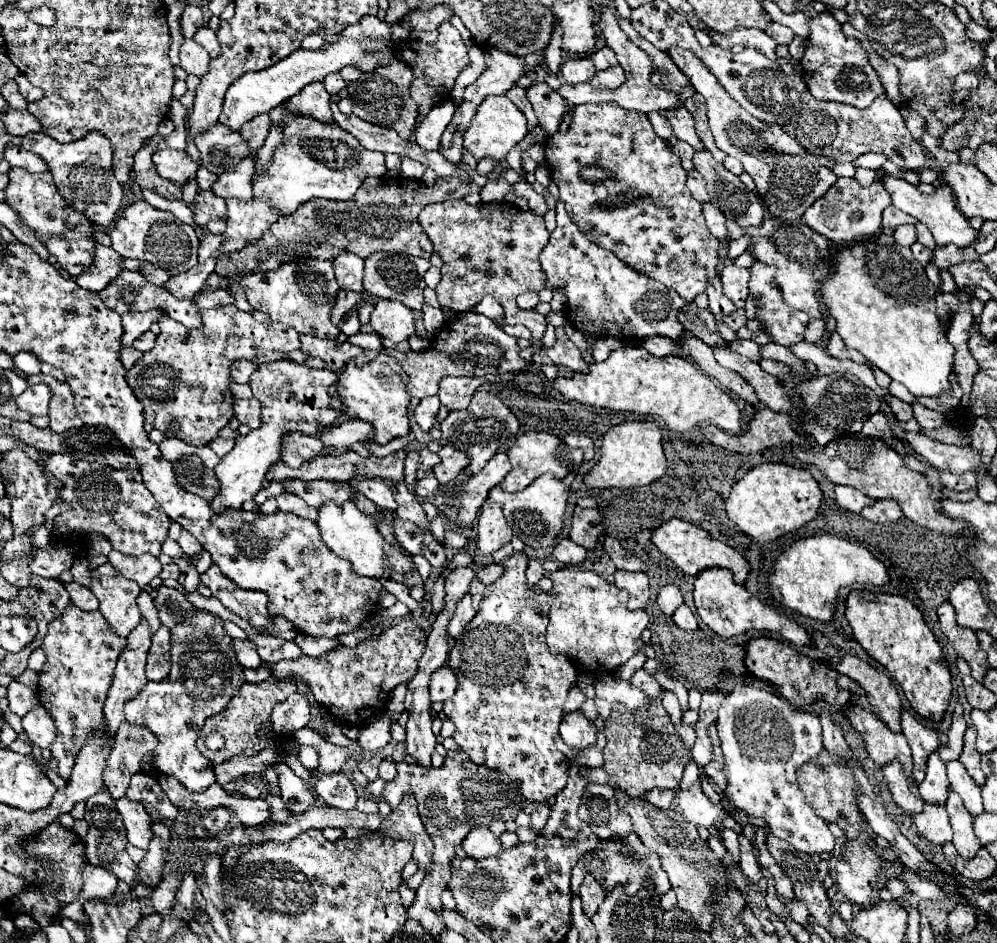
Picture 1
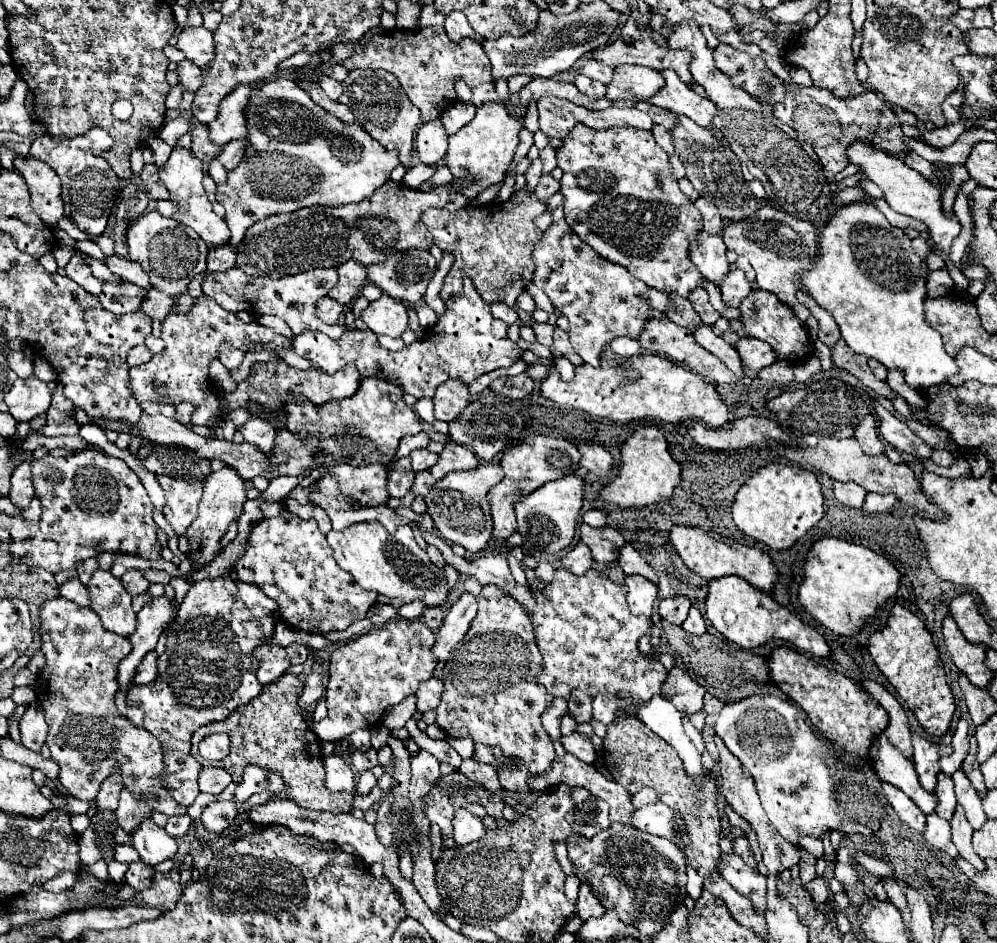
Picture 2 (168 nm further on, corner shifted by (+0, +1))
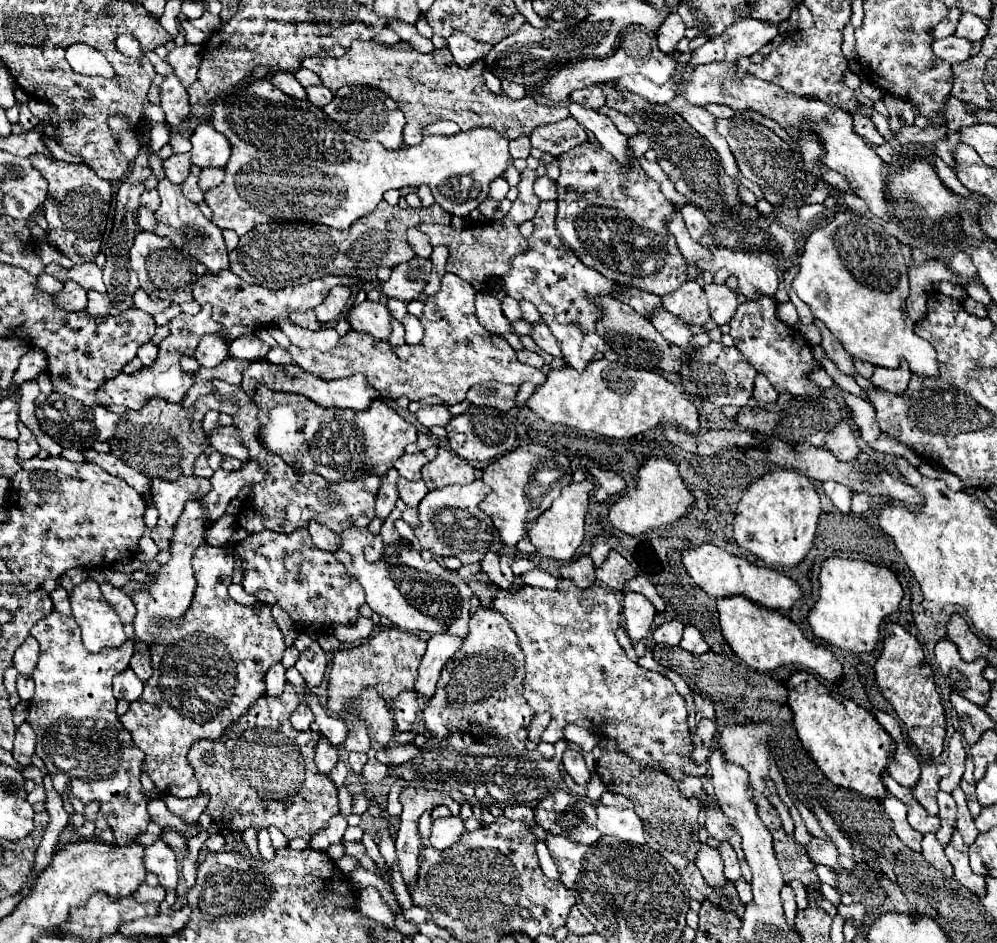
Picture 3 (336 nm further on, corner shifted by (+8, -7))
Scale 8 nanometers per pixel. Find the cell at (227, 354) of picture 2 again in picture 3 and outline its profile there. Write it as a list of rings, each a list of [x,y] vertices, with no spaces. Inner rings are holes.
[[[204,334],[204,338],[200,340],[200,344],[196,346],[194,358],[200,362],[200,366],[204,368],[214,368],[218,364],[224,362],[224,358],[228,356],[228,346],[224,344],[224,340],[214,334]]]

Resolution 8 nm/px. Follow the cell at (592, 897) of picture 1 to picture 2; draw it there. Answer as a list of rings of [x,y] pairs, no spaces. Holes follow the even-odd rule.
[[[580,884],[580,892],[578,892],[578,902],[576,902],[576,906],[578,906],[578,916],[580,916],[580,920],[588,920],[588,918],[592,918],[592,916],[600,916],[600,914],[604,914],[604,906],[600,904],[600,900],[592,894],[592,890],[590,890],[590,886],[588,884]]]

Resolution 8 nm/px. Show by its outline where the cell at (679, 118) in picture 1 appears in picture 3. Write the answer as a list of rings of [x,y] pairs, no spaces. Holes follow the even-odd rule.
[[[602,106],[598,112],[600,112],[600,114],[604,114],[604,116],[608,116],[608,118],[614,122],[614,126],[616,126],[616,128],[618,128],[622,134],[626,134],[626,136],[632,136],[634,132],[638,132],[638,128],[632,124],[632,120],[624,118],[624,114],[620,114],[620,112],[612,110],[612,108],[608,108],[608,106]]]

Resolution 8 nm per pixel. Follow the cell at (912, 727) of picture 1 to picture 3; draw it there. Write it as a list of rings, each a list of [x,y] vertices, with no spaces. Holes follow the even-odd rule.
[[[922,762],[922,776],[920,776],[920,782],[916,784],[916,790],[912,790],[912,794],[926,808],[930,816],[938,814],[938,804],[936,804],[938,782],[940,782],[940,776],[938,776],[936,764]]]

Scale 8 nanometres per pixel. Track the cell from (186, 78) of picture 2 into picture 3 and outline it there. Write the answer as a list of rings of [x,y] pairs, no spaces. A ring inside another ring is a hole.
[[[174,74],[166,76],[160,84],[160,106],[170,126],[178,126],[190,114],[188,92],[184,86],[180,86],[180,80]]]

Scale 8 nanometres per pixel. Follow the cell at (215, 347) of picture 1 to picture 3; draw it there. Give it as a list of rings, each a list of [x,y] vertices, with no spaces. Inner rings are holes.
[[[202,306],[202,310],[196,316],[188,316],[188,314],[178,314],[172,322],[170,322],[170,336],[166,340],[162,340],[162,344],[158,346],[158,358],[154,362],[154,366],[150,368],[142,368],[136,374],[118,374],[116,378],[104,382],[98,390],[96,390],[96,402],[100,402],[100,406],[110,406],[110,404],[120,404],[126,408],[140,408],[144,406],[144,402],[148,402],[148,398],[160,396],[160,398],[168,398],[170,402],[182,402],[186,396],[186,390],[192,386],[192,376],[194,374],[186,374],[180,368],[180,354],[188,354],[192,356],[200,338],[204,334],[218,334],[220,332],[220,324],[216,320],[212,320],[212,306]]]

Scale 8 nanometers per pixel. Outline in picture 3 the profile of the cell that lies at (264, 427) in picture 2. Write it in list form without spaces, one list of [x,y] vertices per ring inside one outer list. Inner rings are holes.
[[[230,426],[230,428],[214,428],[208,436],[208,444],[224,454],[224,456],[232,456],[232,458],[238,458],[242,462],[248,460],[248,448],[240,442],[240,432],[236,430],[236,426]]]

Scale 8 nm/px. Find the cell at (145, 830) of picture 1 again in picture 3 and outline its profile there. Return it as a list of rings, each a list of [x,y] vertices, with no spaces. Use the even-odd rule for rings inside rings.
[[[156,840],[152,846],[146,846],[144,866],[148,872],[154,872],[158,876],[160,886],[164,890],[176,890],[178,864],[176,864],[174,850],[168,844],[164,844],[162,840]]]

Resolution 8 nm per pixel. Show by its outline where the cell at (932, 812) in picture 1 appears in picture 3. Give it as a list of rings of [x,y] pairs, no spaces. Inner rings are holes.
[[[924,834],[924,840],[922,840],[922,854],[924,858],[938,870],[944,870],[944,860],[946,854],[944,854],[944,848],[940,846],[940,842],[936,840],[934,834]]]

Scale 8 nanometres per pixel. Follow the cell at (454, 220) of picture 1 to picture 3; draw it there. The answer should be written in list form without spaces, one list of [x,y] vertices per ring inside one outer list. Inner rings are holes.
[[[526,168],[522,172],[522,180],[520,180],[520,196],[512,204],[512,210],[508,212],[508,216],[504,216],[502,220],[496,220],[496,222],[490,222],[490,224],[484,224],[484,226],[464,228],[462,232],[456,232],[450,226],[436,226],[436,224],[420,224],[418,226],[424,234],[430,236],[432,246],[444,244],[450,250],[450,258],[448,258],[448,264],[446,264],[448,272],[460,276],[466,282],[472,282],[472,280],[490,282],[490,280],[498,280],[504,274],[508,274],[510,260],[516,254],[528,250],[526,238],[522,238],[522,234],[518,232],[518,226],[522,222],[526,222],[526,220],[532,220],[534,214],[536,214],[536,210],[538,210],[540,198],[532,190],[534,180],[536,180],[536,170]]]

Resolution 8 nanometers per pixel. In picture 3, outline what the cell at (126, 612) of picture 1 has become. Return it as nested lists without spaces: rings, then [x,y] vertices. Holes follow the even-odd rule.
[[[86,580],[78,586],[74,586],[70,594],[70,606],[72,606],[72,616],[78,622],[82,630],[82,642],[90,652],[100,652],[102,648],[118,648],[126,642],[126,634],[122,628],[120,618],[116,618],[116,612],[108,602],[104,602],[104,596],[100,594],[100,586],[94,580]]]

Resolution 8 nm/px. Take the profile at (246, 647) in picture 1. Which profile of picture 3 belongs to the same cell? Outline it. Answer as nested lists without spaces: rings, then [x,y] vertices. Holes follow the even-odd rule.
[[[276,664],[272,666],[272,670],[268,670],[266,674],[266,694],[270,696],[280,696],[282,690],[284,690],[284,684],[286,684],[286,668],[282,664]]]

